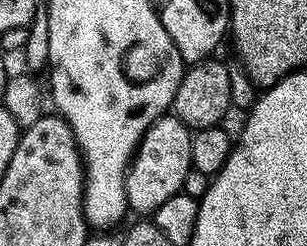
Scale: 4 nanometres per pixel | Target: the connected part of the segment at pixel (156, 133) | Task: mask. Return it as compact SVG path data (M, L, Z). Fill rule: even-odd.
M162 117L151 125L149 132L141 138L137 153L129 164L129 173L125 176L129 211L132 214L137 214L137 217L152 216L165 201L182 194L186 186L185 178L193 166L192 140L190 128L176 117Z

